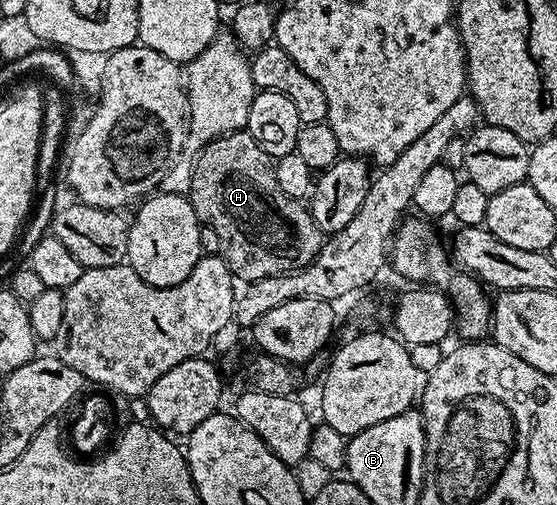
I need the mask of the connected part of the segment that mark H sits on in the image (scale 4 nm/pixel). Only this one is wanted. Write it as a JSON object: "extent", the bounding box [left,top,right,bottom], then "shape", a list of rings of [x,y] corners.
{"extent":[186,129,326,284],"shape":[[[246,129],[211,139],[199,148],[197,155],[200,156],[196,163],[191,164],[192,180],[186,198],[201,224],[218,233],[218,241],[222,241],[220,254],[228,262],[228,268],[237,280],[244,279],[243,282],[249,284],[262,281],[264,277],[289,275],[291,271],[300,271],[311,265],[326,242],[325,236],[314,221],[311,210],[301,200],[286,197],[286,193],[282,193],[272,156],[261,149],[258,141],[254,141]]]}

